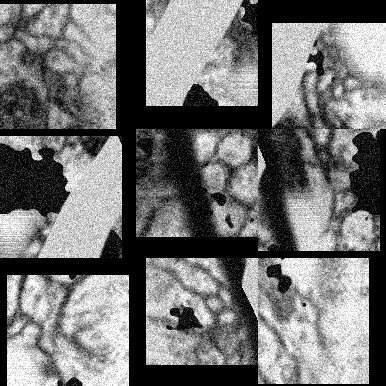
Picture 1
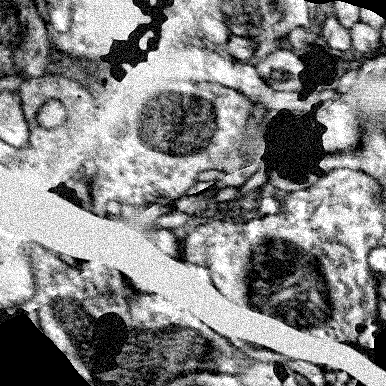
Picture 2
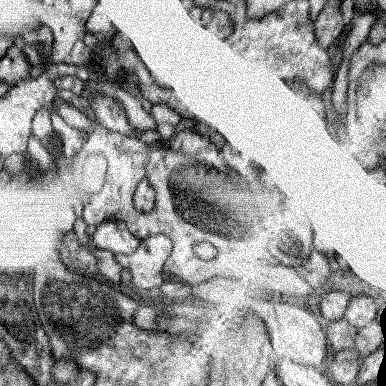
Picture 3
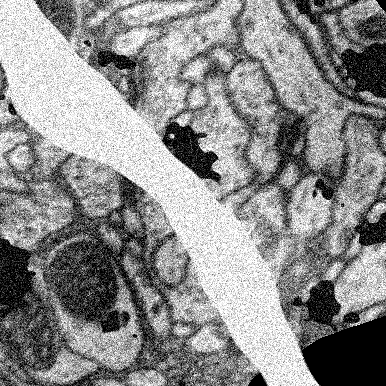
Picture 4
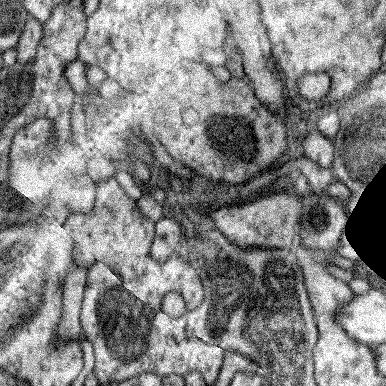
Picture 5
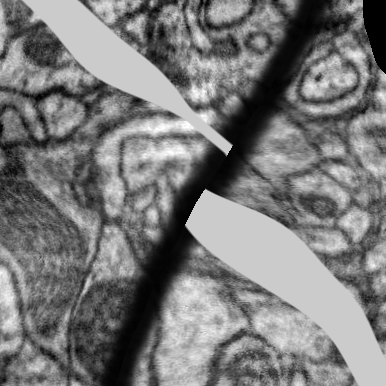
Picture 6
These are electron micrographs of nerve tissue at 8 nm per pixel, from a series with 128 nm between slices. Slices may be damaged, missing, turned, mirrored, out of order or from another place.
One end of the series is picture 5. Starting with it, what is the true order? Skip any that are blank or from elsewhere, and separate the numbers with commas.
5, 2, 6, 3, 1, 4

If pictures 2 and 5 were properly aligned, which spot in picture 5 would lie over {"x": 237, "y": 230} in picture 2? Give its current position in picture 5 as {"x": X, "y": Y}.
{"x": 128, "y": 212}

